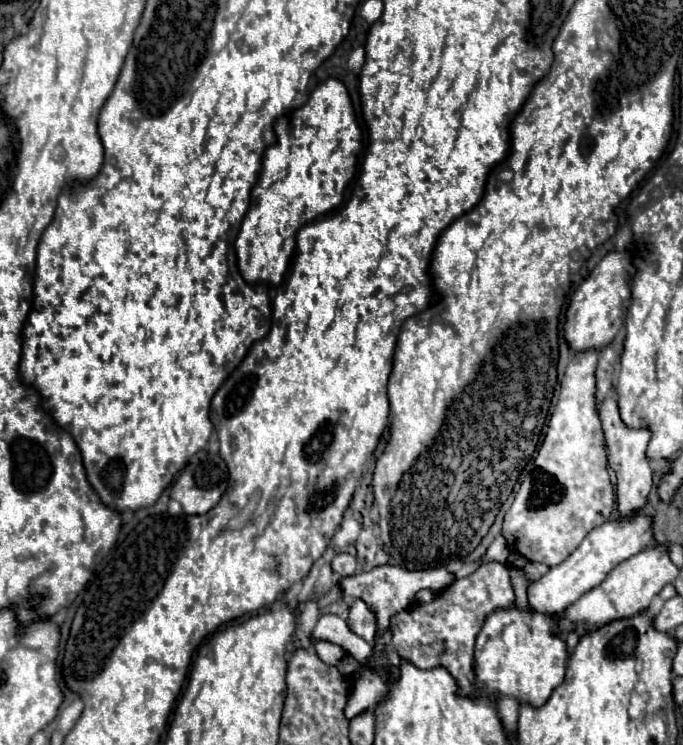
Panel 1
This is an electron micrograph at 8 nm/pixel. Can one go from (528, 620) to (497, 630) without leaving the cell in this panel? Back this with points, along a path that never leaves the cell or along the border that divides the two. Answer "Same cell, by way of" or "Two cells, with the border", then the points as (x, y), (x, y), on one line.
Same cell, by way of (500, 615)

